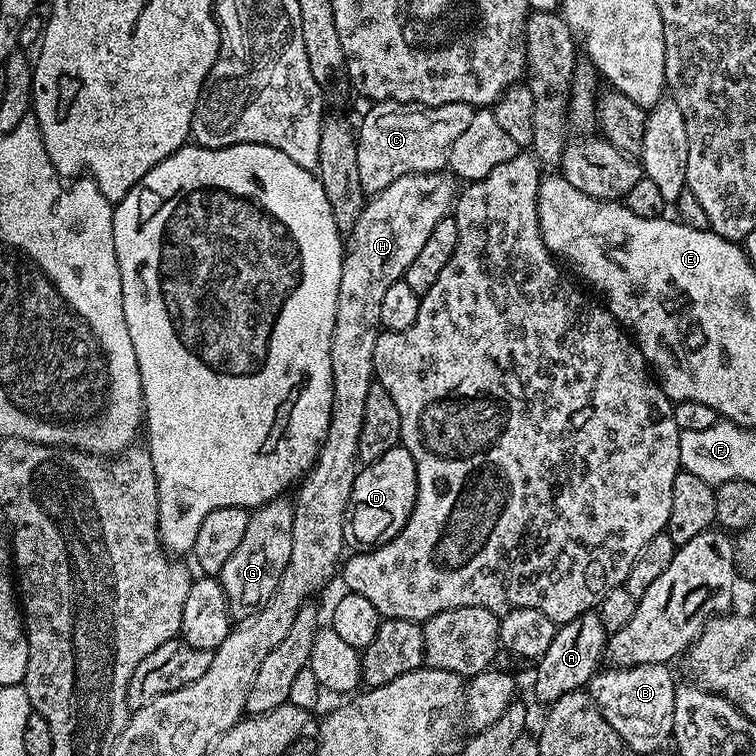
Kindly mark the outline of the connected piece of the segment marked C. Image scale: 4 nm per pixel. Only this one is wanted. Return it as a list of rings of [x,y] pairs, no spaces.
[[[381,100],[373,103],[372,108],[358,124],[356,145],[358,146],[358,179],[362,182],[362,190],[366,194],[375,194],[386,190],[390,182],[398,182],[406,174],[415,172],[438,172],[448,168],[450,146],[470,126],[473,105],[462,102],[450,102],[442,106],[425,108],[422,104],[403,104],[397,100]]]

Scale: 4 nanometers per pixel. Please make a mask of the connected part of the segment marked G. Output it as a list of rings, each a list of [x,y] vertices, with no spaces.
[[[288,498],[268,500],[249,515],[246,535],[242,537],[238,550],[230,554],[226,566],[222,566],[218,577],[228,599],[228,611],[236,620],[245,620],[254,615],[268,601],[270,594],[274,594],[290,562],[293,522],[294,504]]]

